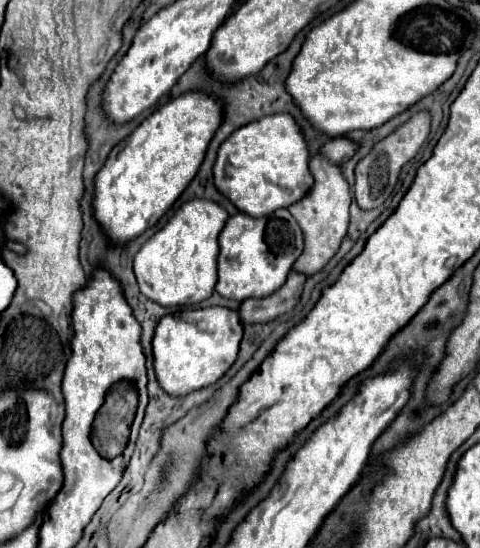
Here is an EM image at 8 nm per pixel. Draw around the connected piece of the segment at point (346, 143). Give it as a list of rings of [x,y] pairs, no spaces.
[[[335,137],[335,139],[331,139],[331,141],[321,149],[321,153],[323,153],[331,163],[341,165],[341,163],[345,163],[347,159],[351,159],[357,149],[359,149],[359,145],[353,143],[351,139],[347,139],[347,137]]]

